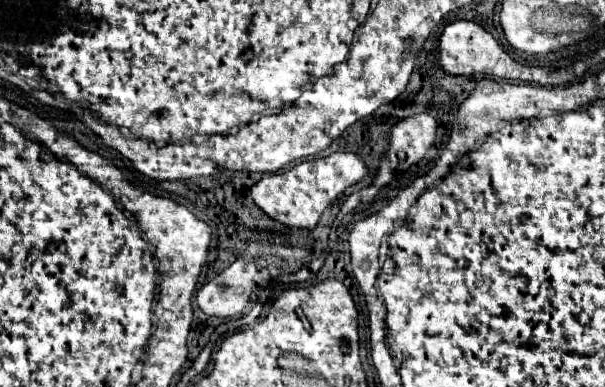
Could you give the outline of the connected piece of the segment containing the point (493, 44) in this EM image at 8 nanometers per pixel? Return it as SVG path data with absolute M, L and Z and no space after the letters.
M458 20L444 28L440 36L440 64L448 74L454 76L472 76L472 74L486 74L492 78L504 78L504 80L522 80L532 82L532 70L524 64L510 58L504 48L492 38L490 32L486 32L480 24L472 20Z

